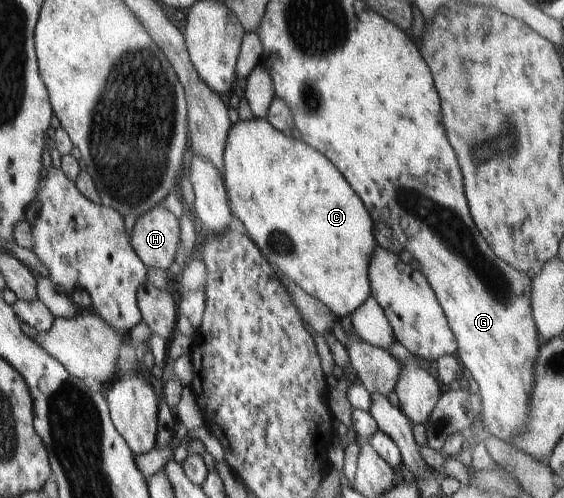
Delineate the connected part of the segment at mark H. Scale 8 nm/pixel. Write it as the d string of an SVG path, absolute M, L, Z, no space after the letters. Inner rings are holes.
M162 203L135 221L130 245L147 268L166 271L175 261L179 244L179 220Z

